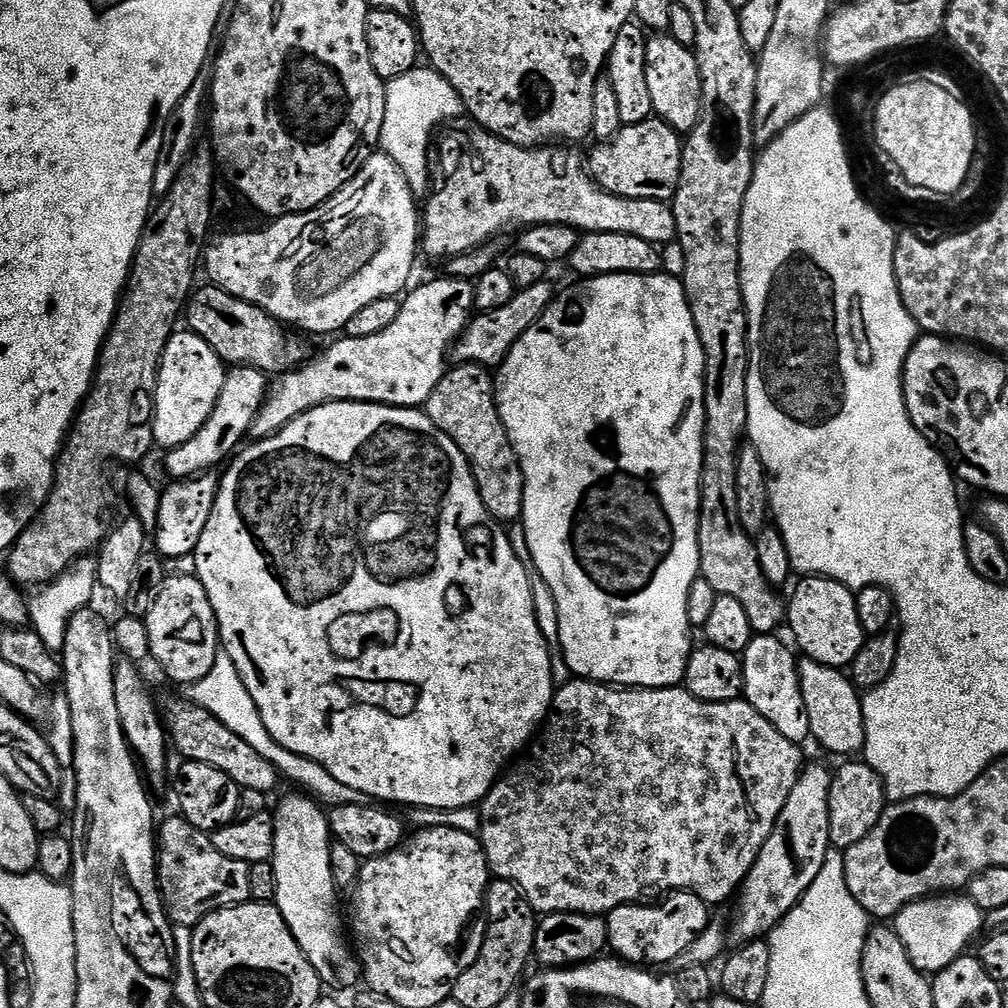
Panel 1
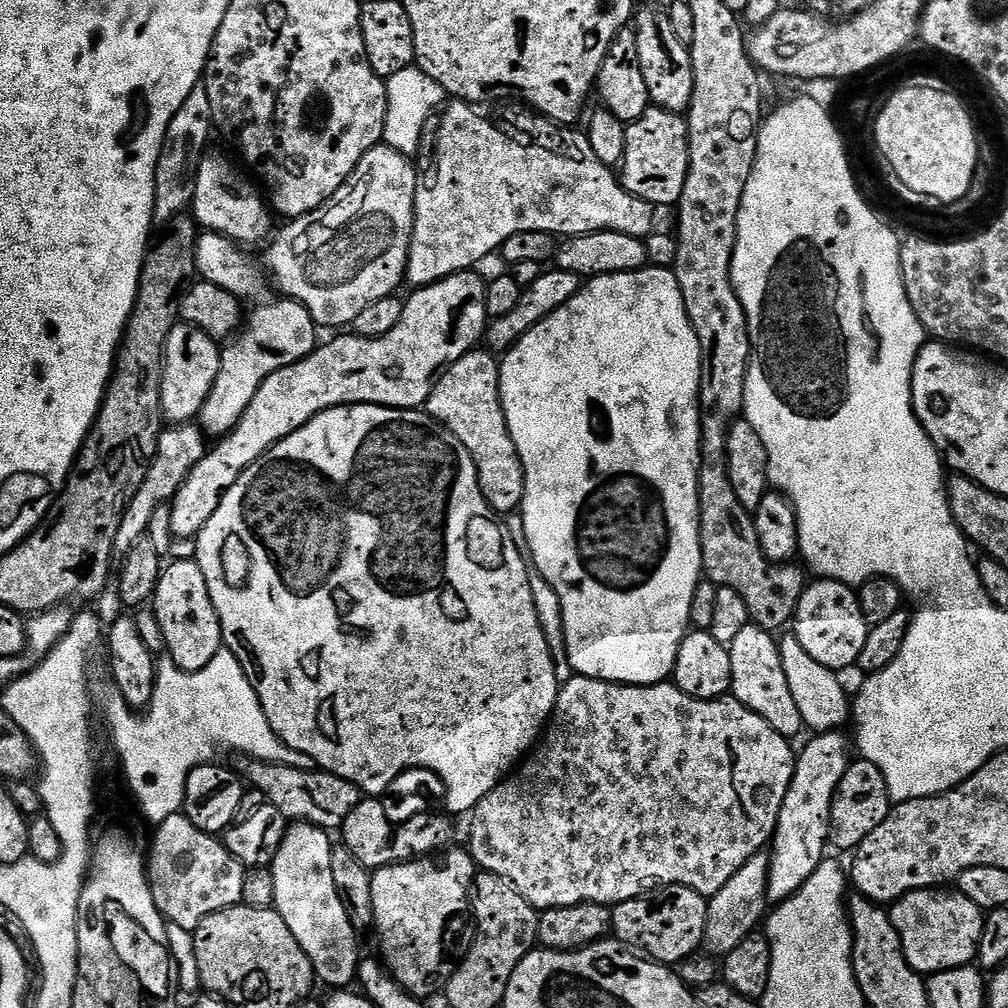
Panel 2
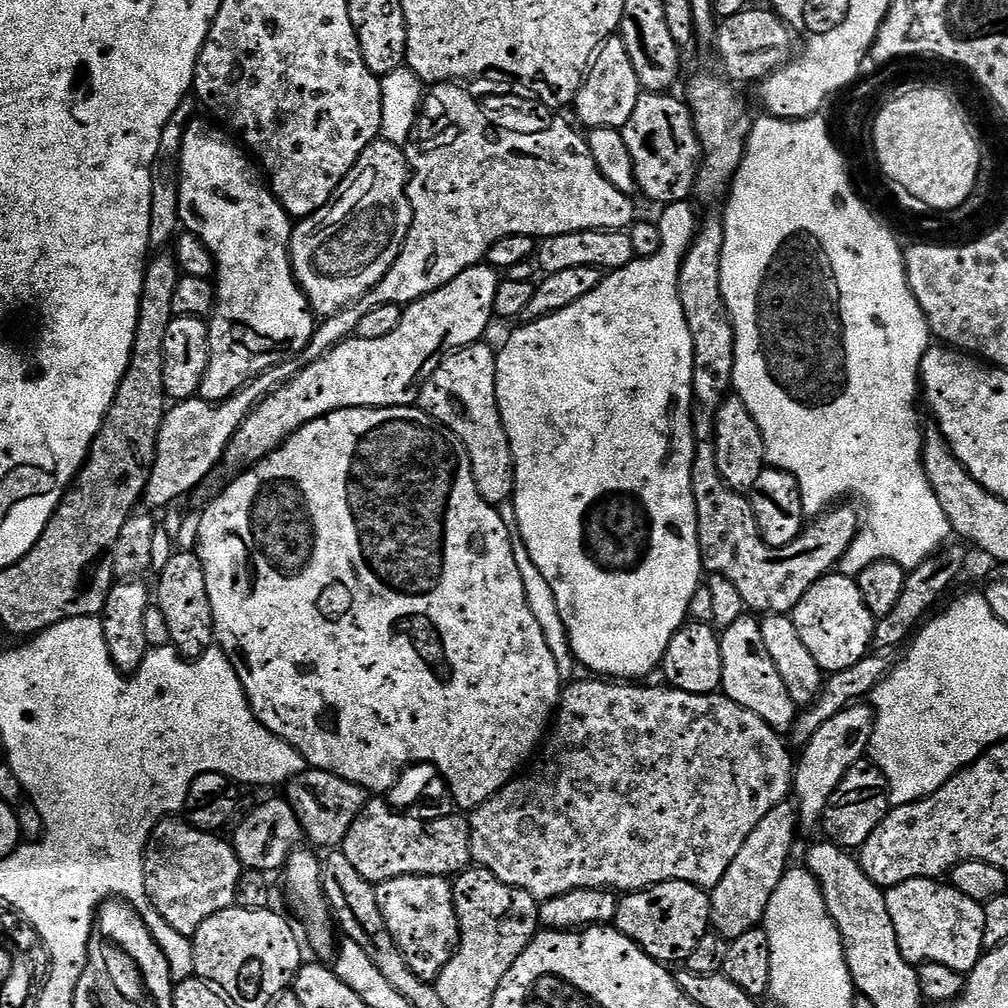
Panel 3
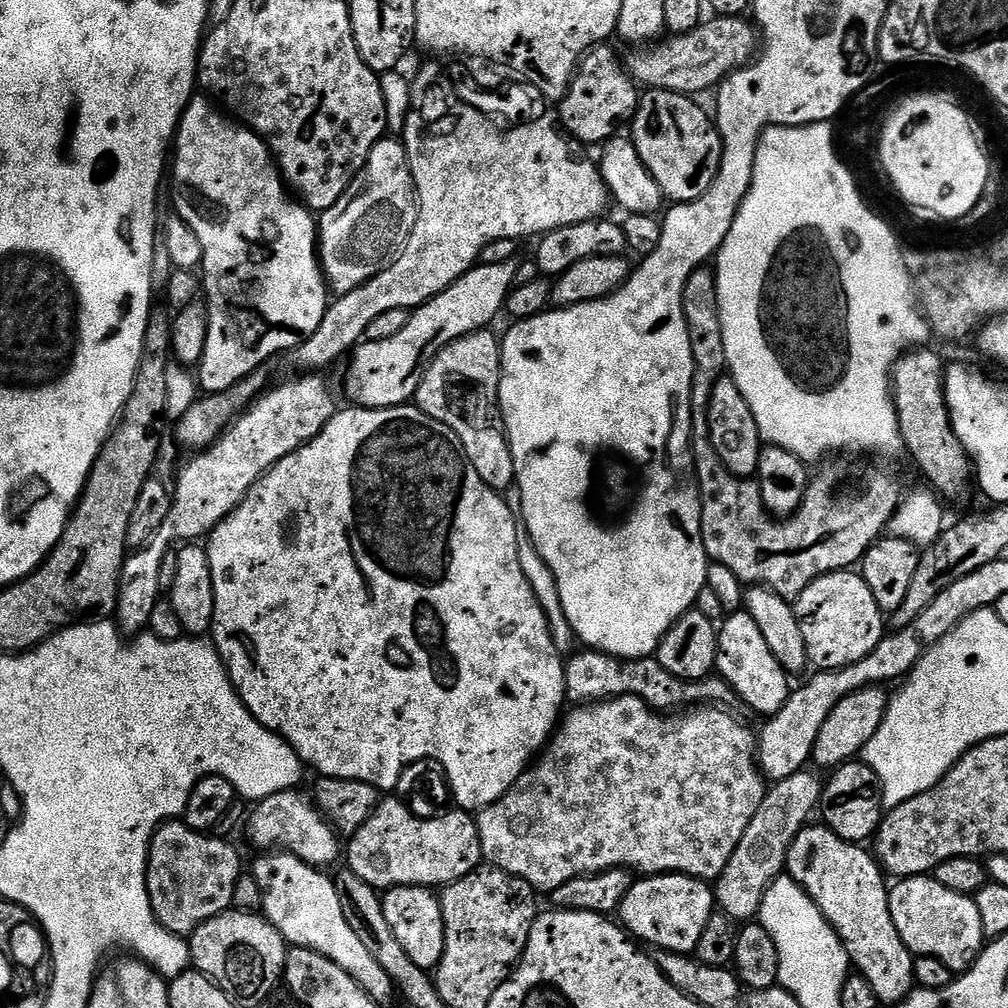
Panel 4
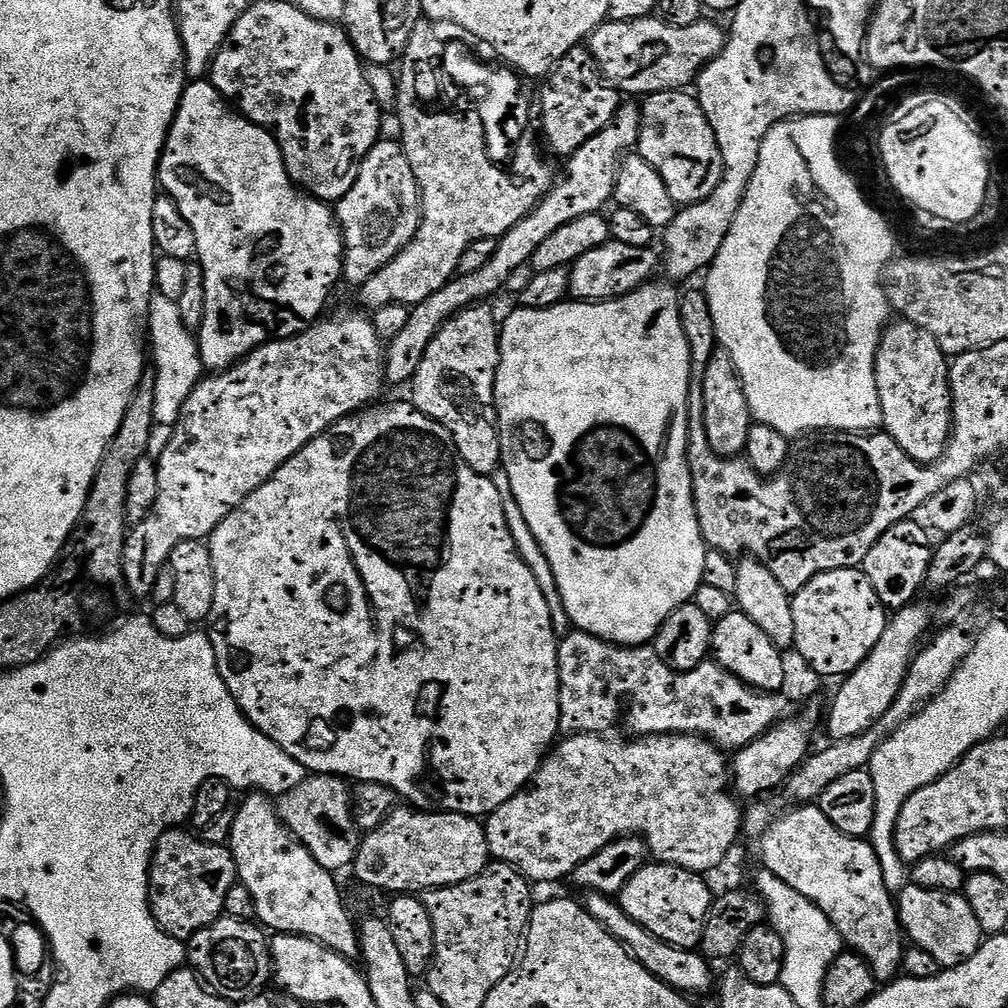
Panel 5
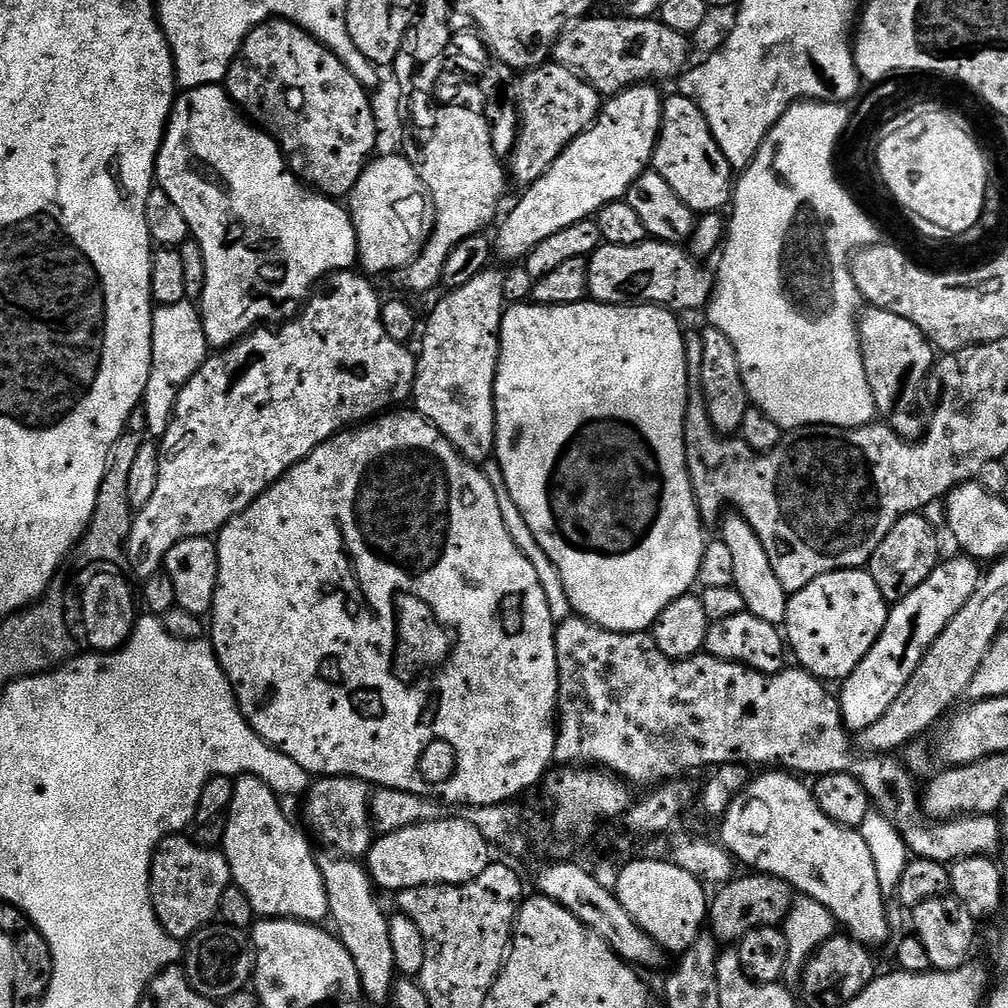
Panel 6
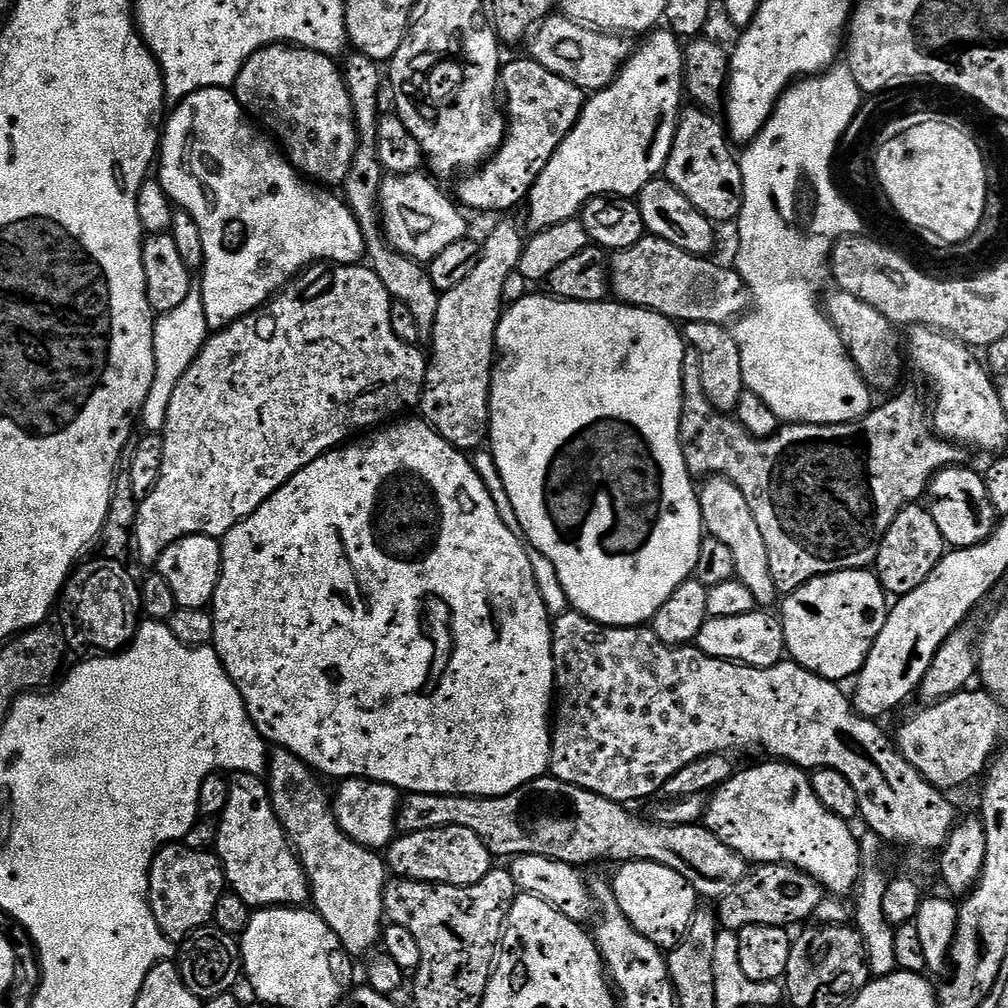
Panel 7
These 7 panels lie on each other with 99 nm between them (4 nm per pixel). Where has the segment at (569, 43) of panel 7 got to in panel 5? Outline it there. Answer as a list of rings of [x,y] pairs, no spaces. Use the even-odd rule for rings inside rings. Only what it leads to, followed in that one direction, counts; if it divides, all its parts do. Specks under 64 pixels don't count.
[[[644,16],[641,20],[614,20],[609,18],[604,21],[602,26],[598,26],[598,30],[594,30],[591,36],[588,37],[586,47],[592,52],[594,62],[600,67],[600,72],[608,79],[608,83],[616,87],[617,92],[621,94],[627,94],[629,92],[632,96],[643,98],[645,96],[653,96],[655,92],[678,92],[695,85],[700,71],[714,58],[718,58],[718,54],[724,49],[724,41],[726,39],[725,29],[720,29],[714,21],[708,19],[712,18],[702,18],[698,22],[694,22],[694,26],[670,26],[665,20],[653,18],[652,16]]]

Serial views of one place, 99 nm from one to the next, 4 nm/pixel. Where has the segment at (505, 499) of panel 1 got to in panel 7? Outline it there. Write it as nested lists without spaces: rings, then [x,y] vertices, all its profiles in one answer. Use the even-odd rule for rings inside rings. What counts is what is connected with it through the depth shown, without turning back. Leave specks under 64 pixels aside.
[[[508,218],[504,220],[485,240],[482,240],[480,261],[474,266],[474,271],[454,290],[443,293],[438,302],[438,314],[434,318],[434,326],[430,343],[432,343],[432,356],[427,357],[428,369],[424,374],[424,392],[420,395],[418,405],[423,419],[433,430],[442,437],[447,444],[452,444],[461,450],[476,448],[480,443],[489,439],[488,426],[488,399],[492,393],[492,369],[496,355],[496,331],[500,325],[502,309],[502,285],[512,272],[517,271],[522,258],[525,237],[520,236],[520,228],[511,224]]]

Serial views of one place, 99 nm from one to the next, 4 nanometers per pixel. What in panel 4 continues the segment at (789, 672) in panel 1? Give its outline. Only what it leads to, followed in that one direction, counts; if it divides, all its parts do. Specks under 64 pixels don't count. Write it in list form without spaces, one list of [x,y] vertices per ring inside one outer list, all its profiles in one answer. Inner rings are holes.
[[[747,610],[733,612],[719,625],[718,654],[716,655],[716,672],[720,679],[728,683],[728,687],[736,693],[737,701],[741,705],[753,708],[763,718],[771,718],[786,706],[790,695],[788,688],[789,673],[774,658],[770,646],[766,646],[766,638],[762,638],[762,630],[750,618]]]

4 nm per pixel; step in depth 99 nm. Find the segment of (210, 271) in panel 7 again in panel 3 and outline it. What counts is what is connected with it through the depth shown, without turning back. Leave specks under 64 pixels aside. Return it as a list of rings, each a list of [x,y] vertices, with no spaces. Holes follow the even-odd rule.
[[[192,125],[183,135],[179,155],[180,223],[191,235],[200,237],[212,251],[214,261],[216,305],[208,326],[210,362],[198,393],[199,399],[213,402],[230,398],[266,370],[299,357],[311,342],[318,323],[306,294],[292,273],[293,217],[277,202],[249,153],[231,135],[223,136],[219,132],[221,129],[216,128]]]

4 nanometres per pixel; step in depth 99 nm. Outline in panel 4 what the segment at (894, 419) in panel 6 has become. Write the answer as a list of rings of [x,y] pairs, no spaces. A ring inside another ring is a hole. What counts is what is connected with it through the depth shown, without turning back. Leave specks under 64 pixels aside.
[[[909,350],[896,361],[892,368],[892,400],[896,403],[904,448],[912,455],[917,470],[941,497],[956,496],[968,480],[970,484],[970,461],[962,442],[958,442],[958,434],[954,434],[944,397],[945,361],[940,361],[936,352],[924,351],[928,350]]]

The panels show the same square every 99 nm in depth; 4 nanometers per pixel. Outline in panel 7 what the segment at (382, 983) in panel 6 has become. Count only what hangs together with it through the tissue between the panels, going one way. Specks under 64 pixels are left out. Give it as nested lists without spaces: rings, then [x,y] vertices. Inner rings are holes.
[[[276,748],[268,757],[266,783],[274,814],[278,814],[278,822],[288,835],[288,843],[308,875],[311,907],[323,918],[326,926],[338,934],[349,956],[367,957],[373,951],[371,948],[381,943],[382,929],[386,924],[386,860],[379,851],[354,842],[344,833],[342,826],[338,826],[332,812],[330,792],[320,785],[319,779],[321,777],[306,762],[285,748]]]

